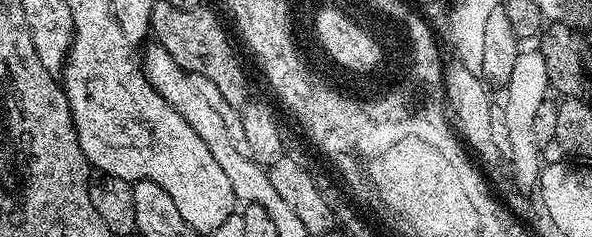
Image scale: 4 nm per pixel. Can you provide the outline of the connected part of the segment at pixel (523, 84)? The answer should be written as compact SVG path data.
M518 51L515 70L511 70L511 78L504 89L505 132L509 135L509 156L513 159L513 174L525 188L531 187L532 184L534 187L541 178L543 167L541 152L543 152L543 148L535 138L535 114L539 110L539 106L547 99L549 91L547 62L543 62L541 51Z

